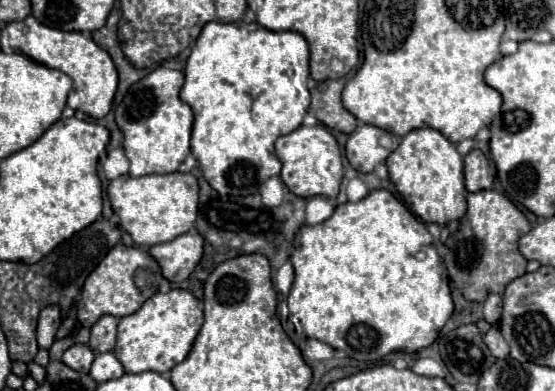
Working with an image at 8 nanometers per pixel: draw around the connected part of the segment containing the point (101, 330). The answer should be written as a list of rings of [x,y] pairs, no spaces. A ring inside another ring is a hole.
[[[106,314],[92,326],[92,336],[90,336],[88,346],[90,346],[90,350],[94,354],[102,354],[102,352],[112,352],[114,350],[116,324],[118,324],[118,318]]]

